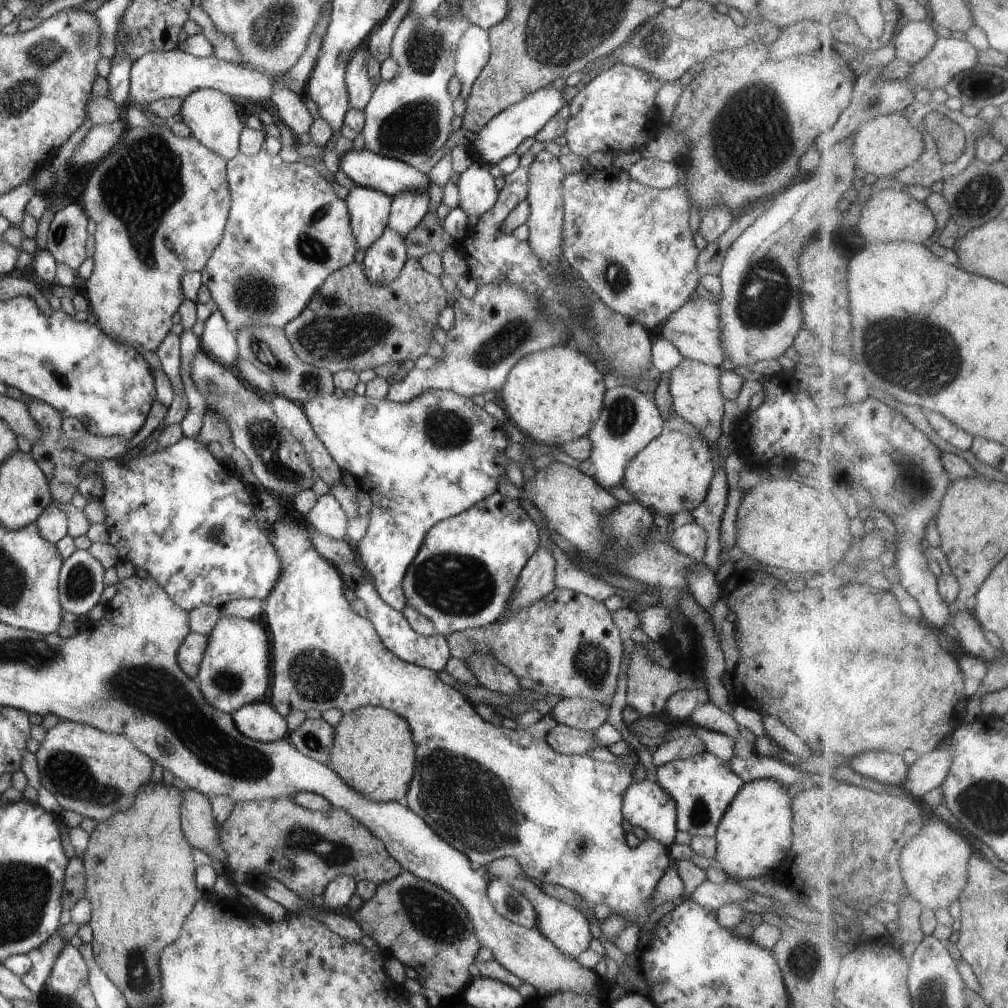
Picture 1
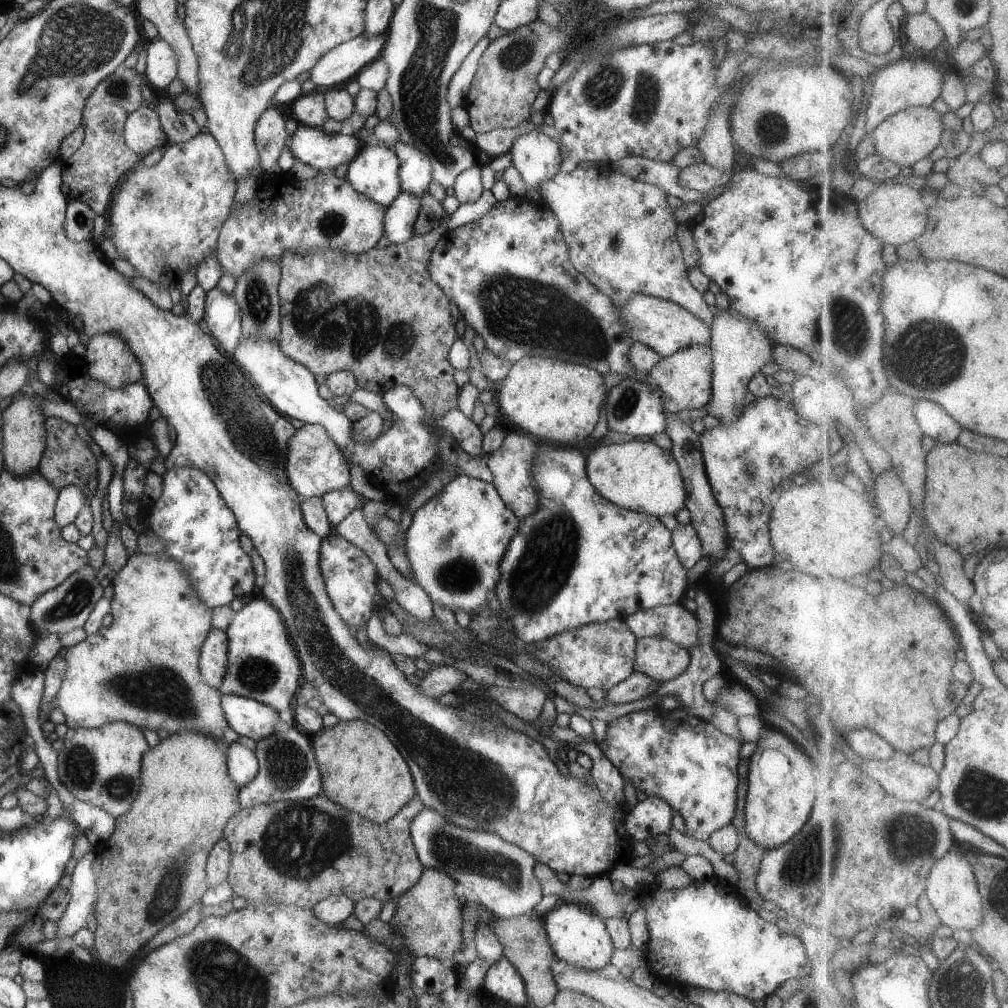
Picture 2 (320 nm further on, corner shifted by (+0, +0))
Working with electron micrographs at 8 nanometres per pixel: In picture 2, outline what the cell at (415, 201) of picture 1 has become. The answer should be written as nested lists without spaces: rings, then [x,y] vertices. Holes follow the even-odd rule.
[[[398,141],[393,147],[398,158],[400,169],[400,186],[402,192],[420,198],[428,192],[433,180],[433,169],[430,160],[414,146]]]

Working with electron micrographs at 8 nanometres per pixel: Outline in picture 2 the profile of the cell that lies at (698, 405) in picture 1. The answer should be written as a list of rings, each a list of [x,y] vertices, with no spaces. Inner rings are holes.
[[[706,344],[682,348],[680,352],[674,352],[667,358],[662,357],[662,360],[648,374],[666,396],[666,400],[672,405],[673,411],[690,410],[695,412],[707,406],[710,398],[712,398],[711,373],[712,350],[710,350],[709,344]]]

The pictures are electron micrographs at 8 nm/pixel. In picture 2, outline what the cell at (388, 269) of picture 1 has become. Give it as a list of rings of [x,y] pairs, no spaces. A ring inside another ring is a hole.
[[[402,192],[385,210],[384,238],[387,238],[391,245],[408,242],[413,236],[414,224],[420,212],[418,196]]]

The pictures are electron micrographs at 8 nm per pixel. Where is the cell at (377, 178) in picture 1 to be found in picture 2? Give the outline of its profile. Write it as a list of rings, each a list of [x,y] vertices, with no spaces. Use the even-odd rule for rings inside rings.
[[[298,125],[288,148],[296,160],[316,170],[332,172],[340,165],[348,166],[361,146],[354,135],[326,134],[323,129]]]

